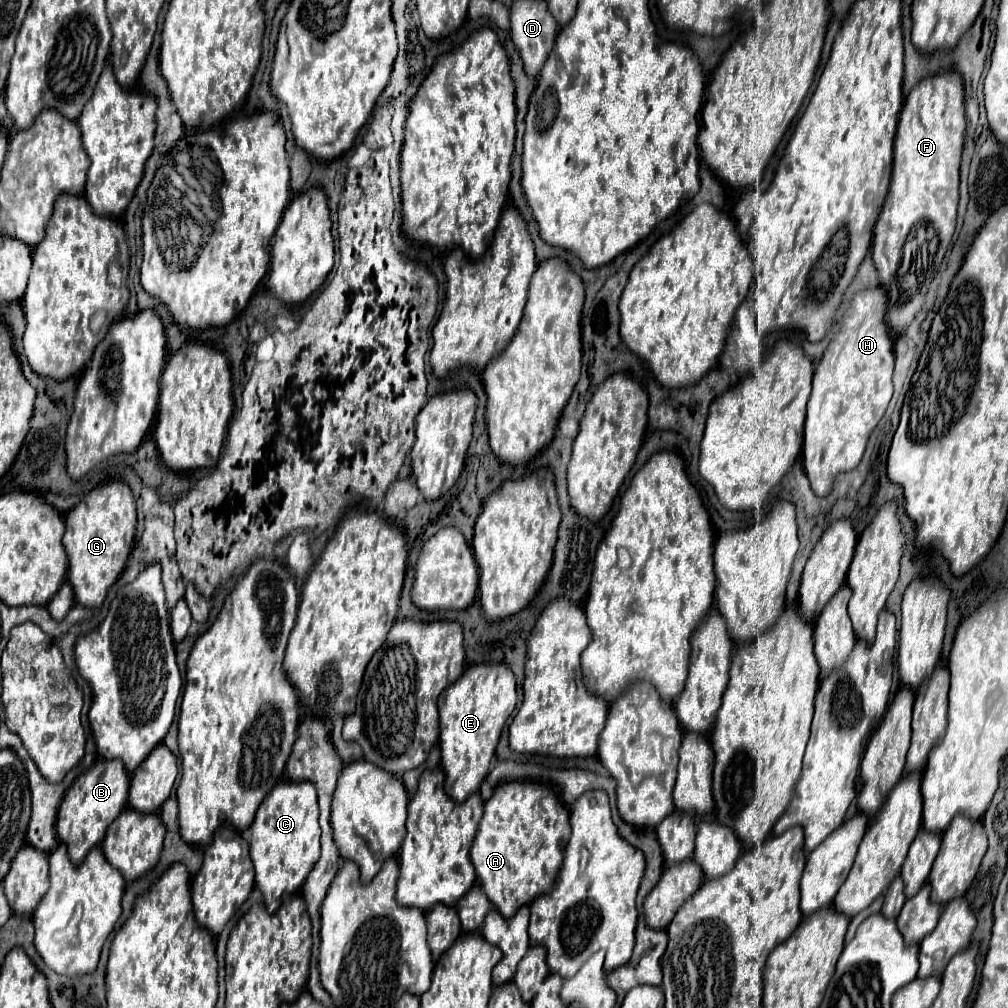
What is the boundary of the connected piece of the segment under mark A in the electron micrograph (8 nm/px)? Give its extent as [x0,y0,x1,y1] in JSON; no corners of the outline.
[469,781,569,919]

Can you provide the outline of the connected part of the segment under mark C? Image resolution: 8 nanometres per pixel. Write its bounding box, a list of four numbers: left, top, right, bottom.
[251,781,321,913]

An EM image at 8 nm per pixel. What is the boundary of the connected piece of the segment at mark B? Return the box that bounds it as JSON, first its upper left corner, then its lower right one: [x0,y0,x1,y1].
[55,759,129,865]

